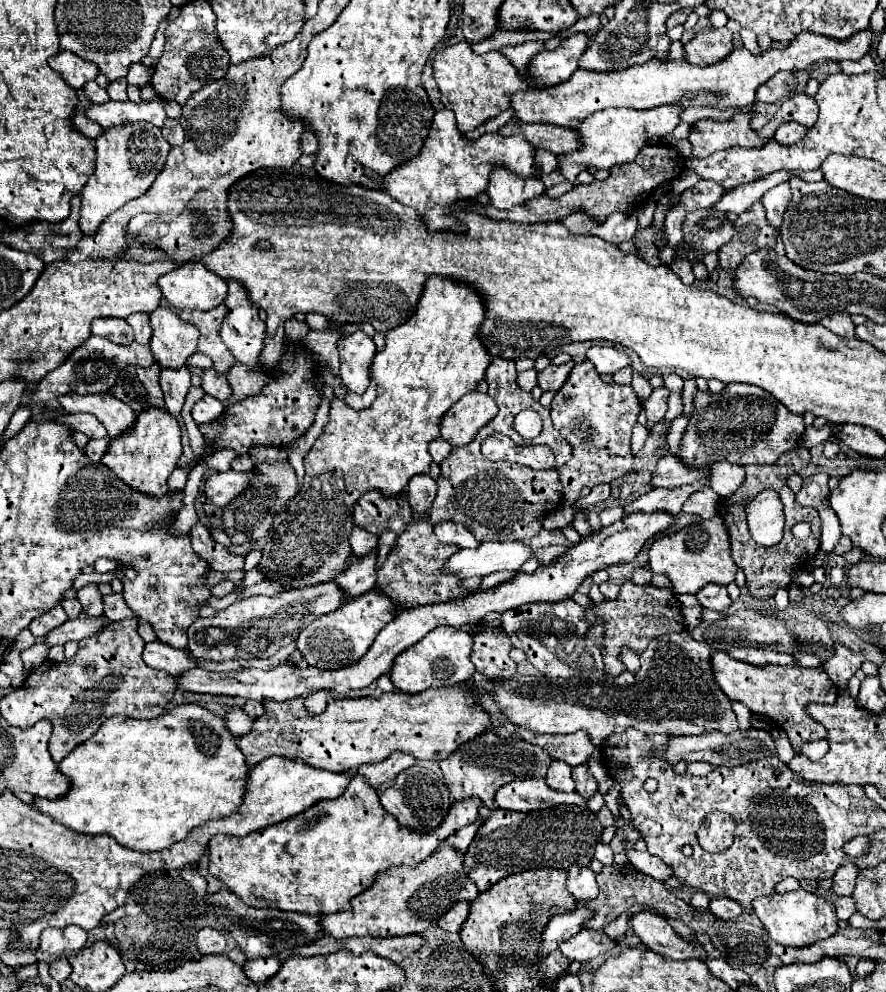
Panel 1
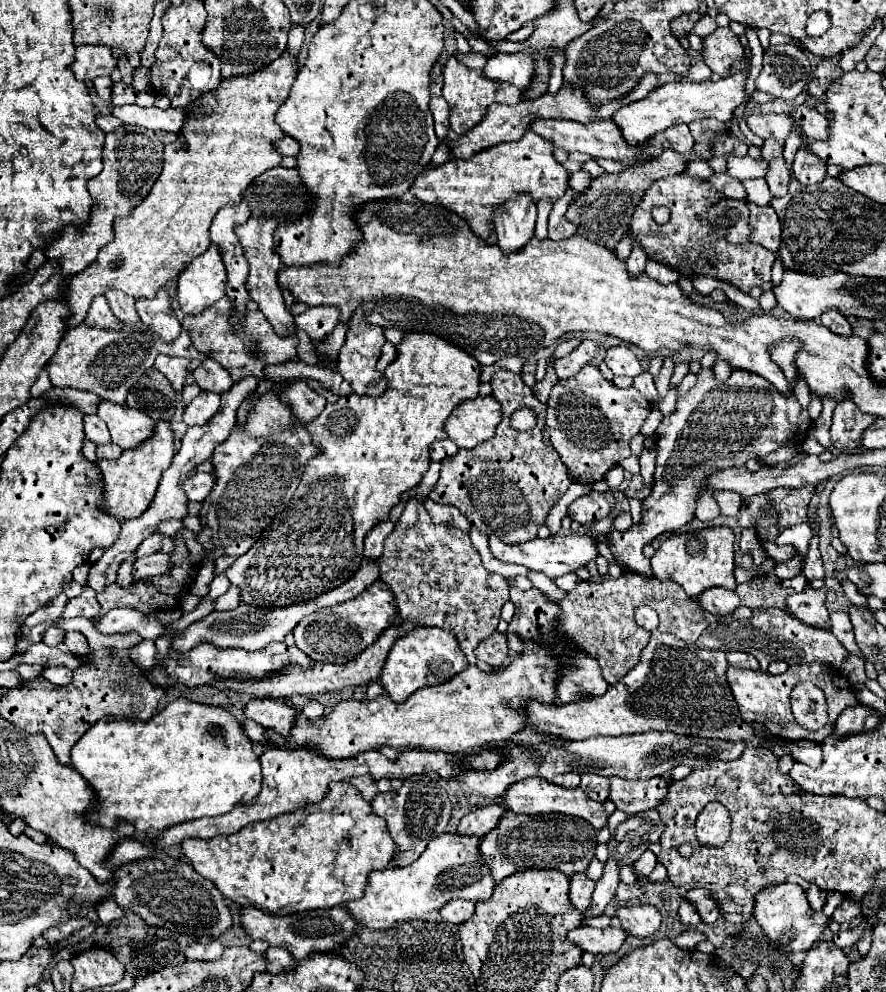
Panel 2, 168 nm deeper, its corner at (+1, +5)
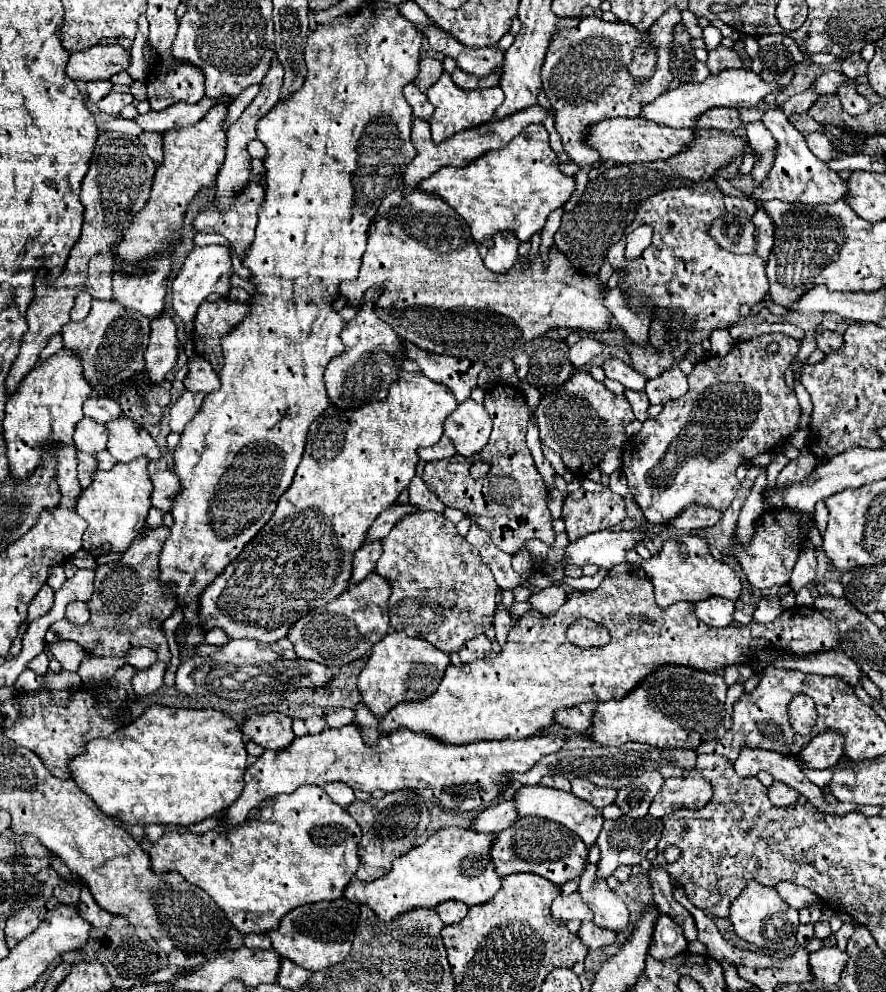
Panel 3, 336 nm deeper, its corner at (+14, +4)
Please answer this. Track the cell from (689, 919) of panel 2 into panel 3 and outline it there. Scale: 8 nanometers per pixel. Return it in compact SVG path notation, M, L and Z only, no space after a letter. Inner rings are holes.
M660 914L650 944L650 956L654 956L656 960L664 960L682 954L684 950L686 950L686 940L682 928L676 922L672 922L672 918L668 918L666 914Z

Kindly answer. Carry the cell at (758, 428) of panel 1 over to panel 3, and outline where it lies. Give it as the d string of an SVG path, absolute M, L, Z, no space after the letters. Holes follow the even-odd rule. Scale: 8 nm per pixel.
M762 334L746 342L736 342L726 356L700 360L688 376L690 390L682 398L666 402L664 410L654 420L648 418L642 424L642 430L626 440L626 446L622 448L622 474L626 476L628 490L646 522L668 522L694 502L724 512L740 488L740 482L734 476L738 464L786 444L786 438L800 422L800 404L794 390L790 390L784 380L786 368L796 358L798 348L800 342L786 334ZM770 342L780 344L778 354L774 356L766 354L766 346Z

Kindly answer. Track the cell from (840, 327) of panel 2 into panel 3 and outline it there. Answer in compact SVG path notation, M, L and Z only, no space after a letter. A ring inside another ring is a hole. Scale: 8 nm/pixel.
M818 330L816 342L818 342L818 348L820 348L824 354L842 350L842 346L844 346L844 338L842 338L842 334L838 334L838 332L830 332L830 330Z

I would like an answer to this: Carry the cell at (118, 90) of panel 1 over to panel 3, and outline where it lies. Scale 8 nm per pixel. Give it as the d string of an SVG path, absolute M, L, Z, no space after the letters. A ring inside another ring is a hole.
M112 90L108 96L104 96L104 98L98 102L98 108L100 108L100 112L104 112L104 114L120 116L122 108L124 108L126 104L130 104L130 102L134 102L134 96L132 96L130 92L114 92L114 90Z

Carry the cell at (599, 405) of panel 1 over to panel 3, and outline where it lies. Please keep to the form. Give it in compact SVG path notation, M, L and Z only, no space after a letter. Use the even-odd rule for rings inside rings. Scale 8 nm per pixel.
M576 372L560 390L540 400L536 418L542 442L562 456L566 468L574 476L586 476L602 462L608 448L622 446L628 440L624 428L634 420L634 414L624 396L612 394L588 372Z

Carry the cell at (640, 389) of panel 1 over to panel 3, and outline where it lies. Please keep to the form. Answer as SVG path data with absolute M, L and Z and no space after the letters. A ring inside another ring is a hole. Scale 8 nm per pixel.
M626 390L626 392L624 392L624 396L628 398L628 402L630 402L632 410L634 410L636 420L646 420L646 418L648 418L648 406L650 406L646 392L634 392L634 390Z

